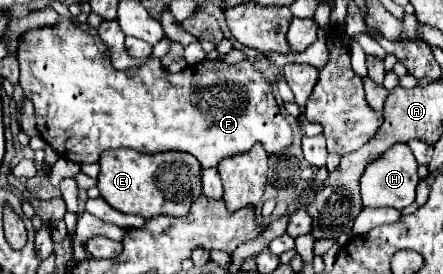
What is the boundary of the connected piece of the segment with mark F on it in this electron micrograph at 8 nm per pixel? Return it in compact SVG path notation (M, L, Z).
M67 17L57 19L55 25L47 25L47 27L35 27L35 29L27 29L21 37L19 37L19 69L21 69L21 77L19 83L23 87L23 93L27 99L31 99L35 103L35 111L37 111L37 129L41 133L41 137L65 159L73 161L73 163L97 163L99 155L105 149L117 149L117 147L129 147L135 149L139 153L159 153L159 151L187 151L191 155L197 157L197 161L201 163L201 167L215 167L219 163L219 159L229 157L229 155L237 155L243 153L247 149L251 149L257 141L261 141L265 145L265 149L269 153L279 153L281 149L285 149L287 145L291 145L291 127L285 121L285 117L279 113L277 101L271 93L269 83L263 79L263 73L257 71L249 61L241 61L237 65L227 65L225 61L201 61L197 65L189 65L179 73L167 73L161 65L159 59L149 59L147 63L139 65L139 67L131 67L127 71L117 71L111 65L109 59L109 47L101 41L99 35L89 35L87 31L75 27Z

